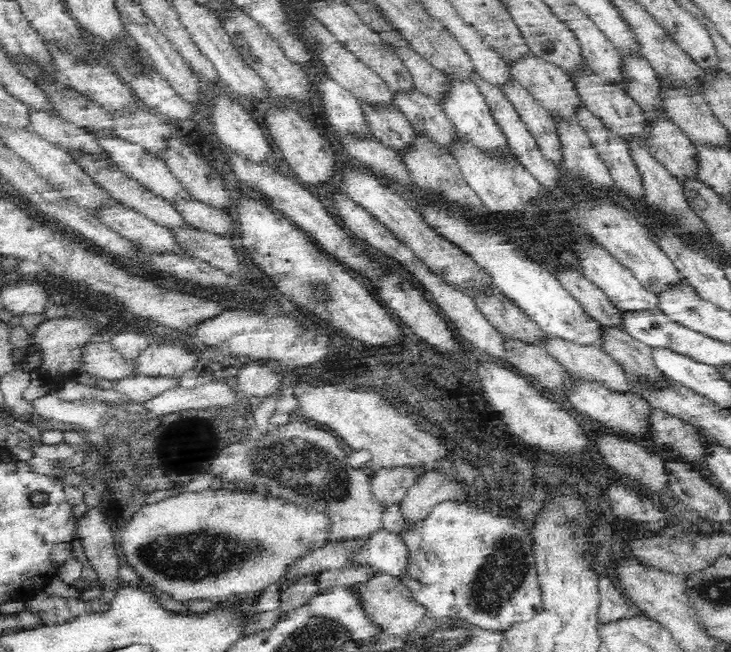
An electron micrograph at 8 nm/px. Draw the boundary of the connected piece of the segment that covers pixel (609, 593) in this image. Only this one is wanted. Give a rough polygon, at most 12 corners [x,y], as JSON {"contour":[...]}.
{"contour":[[608,575],[597,584],[601,626],[626,619],[629,604]]}

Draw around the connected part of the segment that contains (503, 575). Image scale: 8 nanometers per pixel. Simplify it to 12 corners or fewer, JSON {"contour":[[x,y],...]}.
{"contour":[[472,499],[396,535],[424,619],[543,612],[532,535]]}

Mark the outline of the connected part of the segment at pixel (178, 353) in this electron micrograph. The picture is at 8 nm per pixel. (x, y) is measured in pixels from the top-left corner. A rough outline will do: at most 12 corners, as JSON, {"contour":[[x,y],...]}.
{"contour":[[152,343],[132,372],[180,379],[198,355],[175,343]]}

